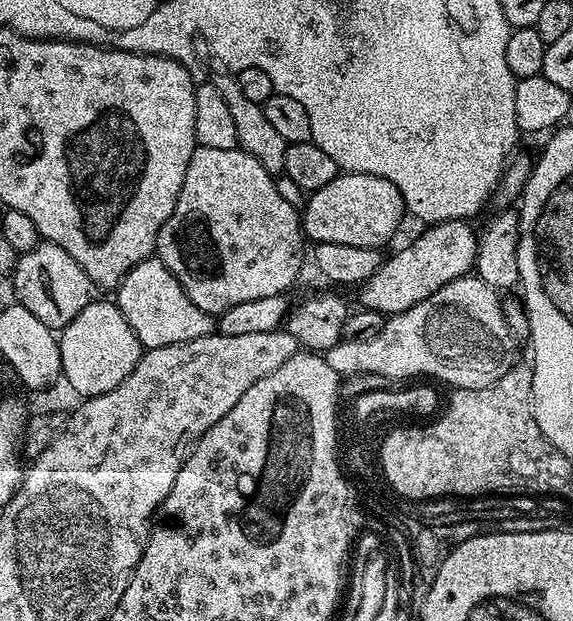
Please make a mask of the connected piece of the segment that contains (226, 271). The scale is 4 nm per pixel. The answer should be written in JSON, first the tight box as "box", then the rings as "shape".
{"box":[156,145,303,317],"shape":[[[198,145],[187,165],[183,189],[171,217],[157,234],[156,258],[183,285],[187,297],[207,314],[220,317],[231,305],[285,295],[301,271],[303,219],[298,208],[280,194],[277,180],[255,157],[240,149],[211,149]]]}

